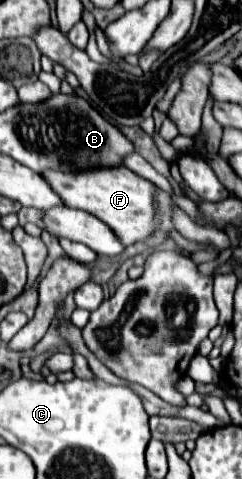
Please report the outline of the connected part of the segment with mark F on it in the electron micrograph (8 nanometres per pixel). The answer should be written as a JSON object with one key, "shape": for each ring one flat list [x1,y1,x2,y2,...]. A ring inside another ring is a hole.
{"shape":[[125,166,119,168,97,168,95,172,41,172,43,178,47,178,47,184,59,192,59,198,69,208,85,210,93,216,97,216,101,222,105,222,115,236,119,236,119,242,133,244,137,240,147,238,153,228,159,224,157,204,155,204,155,192,157,188,131,172]]}

